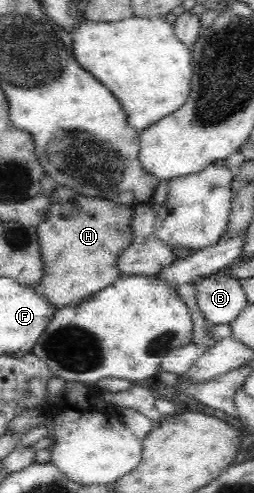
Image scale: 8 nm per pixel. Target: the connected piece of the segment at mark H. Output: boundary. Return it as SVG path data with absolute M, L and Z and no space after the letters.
M58 185L49 194L50 208L46 218L36 227L39 251L43 259L44 278L34 286L54 303L57 310L65 305L74 305L112 285L120 278L119 254L134 240L131 229L132 210L118 206L112 200L82 196L71 188Z

